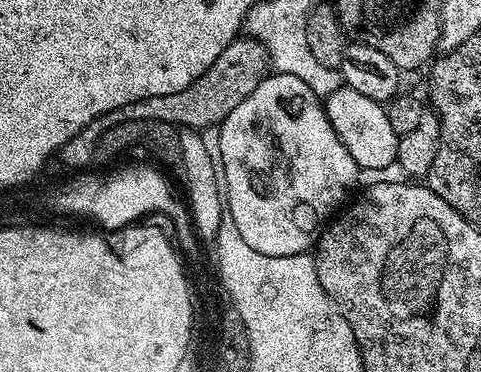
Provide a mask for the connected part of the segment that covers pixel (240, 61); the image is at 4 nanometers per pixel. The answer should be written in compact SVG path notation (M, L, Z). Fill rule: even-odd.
M249 36L241 37L235 37L230 41L224 52L216 56L214 63L201 76L192 78L188 88L138 102L138 114L155 114L162 122L199 132L215 124L221 124L228 112L236 108L236 104L240 104L248 96L252 96L252 92L256 92L256 88L272 70L270 53L267 52L265 44Z

